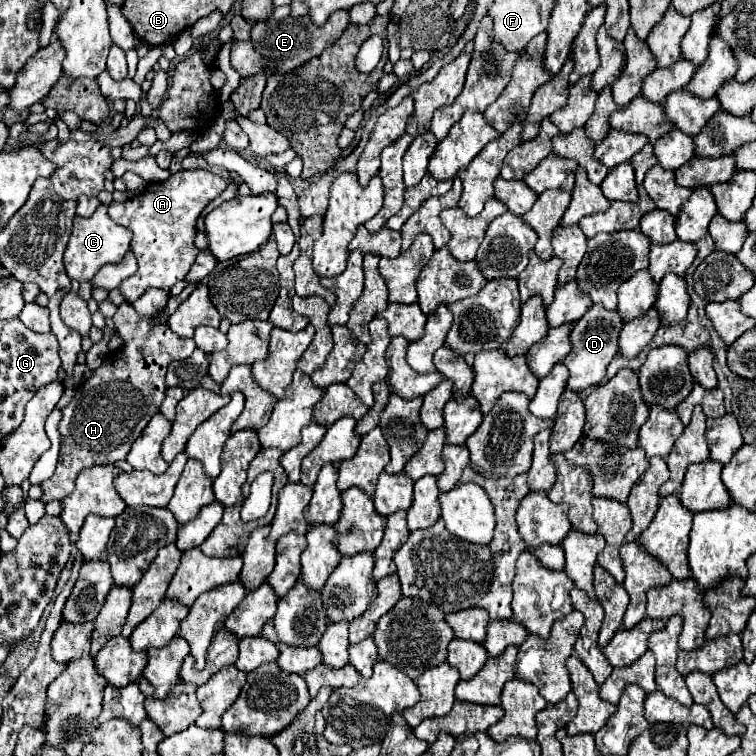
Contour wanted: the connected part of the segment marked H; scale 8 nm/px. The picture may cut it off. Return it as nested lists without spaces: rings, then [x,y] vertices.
[[[123,303],[113,316],[116,331],[124,339],[124,347],[108,353],[90,379],[76,387],[74,399],[62,409],[60,419],[60,455],[54,475],[44,481],[42,503],[60,501],[74,489],[76,475],[94,465],[110,465],[126,459],[132,443],[144,431],[154,413],[158,413],[164,401],[164,375],[166,367],[174,359],[184,359],[196,349],[192,339],[174,335],[166,321],[154,325],[152,319],[140,317],[133,305]]]

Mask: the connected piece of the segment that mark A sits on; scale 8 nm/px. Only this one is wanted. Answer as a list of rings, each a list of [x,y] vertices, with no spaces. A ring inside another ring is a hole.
[[[182,169],[168,181],[150,183],[150,187],[134,199],[108,205],[108,215],[116,223],[132,229],[134,233],[130,241],[130,251],[138,259],[138,271],[136,275],[124,279],[118,287],[128,303],[134,303],[150,287],[158,287],[168,293],[172,285],[176,285],[188,275],[188,269],[194,265],[196,255],[200,253],[194,245],[196,219],[200,217],[202,209],[226,189],[226,185],[228,183],[222,177],[210,171]]]

